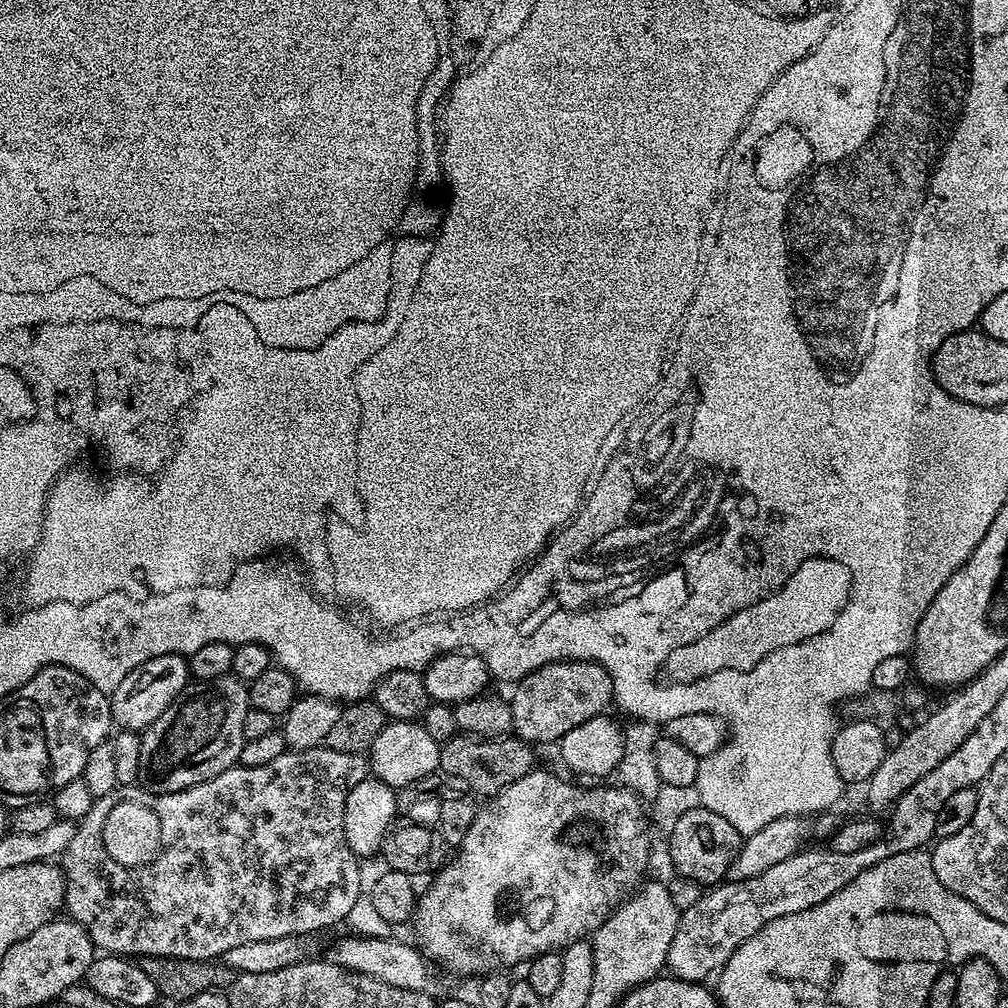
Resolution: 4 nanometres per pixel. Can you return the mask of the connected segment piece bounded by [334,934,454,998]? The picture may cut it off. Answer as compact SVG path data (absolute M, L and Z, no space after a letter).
M352 934L347 938L349 940L344 940L337 946L334 960L335 963L350 969L351 972L366 974L370 978L378 978L378 982L386 982L386 986L398 986L402 990L410 990L411 992L424 992L433 998L447 997L451 993L449 992L451 988L453 991L454 982L452 984L450 980L452 978L435 967L428 968L429 961L419 947L382 936Z

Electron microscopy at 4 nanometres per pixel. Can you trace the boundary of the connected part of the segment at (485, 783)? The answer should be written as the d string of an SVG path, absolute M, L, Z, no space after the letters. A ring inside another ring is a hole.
M468 734L453 735L451 740L445 740L440 745L439 771L461 780L469 793L477 797L491 798L504 787L529 771L528 759L532 756L532 748L513 738L473 738ZM480 795L480 796L479 796Z

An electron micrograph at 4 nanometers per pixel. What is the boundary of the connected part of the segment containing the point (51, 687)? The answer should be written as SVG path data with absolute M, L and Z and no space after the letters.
M50 664L34 674L24 685L26 685L26 694L40 704L46 722L54 724L54 732L50 732L50 736L62 736L60 722L62 726L66 722L66 734L74 736L74 740L78 740L78 736L82 736L80 740L84 740L84 730L86 730L86 738L88 732L98 738L102 728L111 727L112 710L109 697L93 688L86 678L82 678L74 670L58 664Z

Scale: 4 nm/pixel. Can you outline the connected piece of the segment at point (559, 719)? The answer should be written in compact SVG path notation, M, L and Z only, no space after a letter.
M557 660L542 668L535 668L527 676L523 676L515 688L520 695L512 704L515 731L529 732L540 740L553 739L552 741L590 717L599 715L603 709L602 704L608 704L612 695L612 684L608 676L587 660Z

